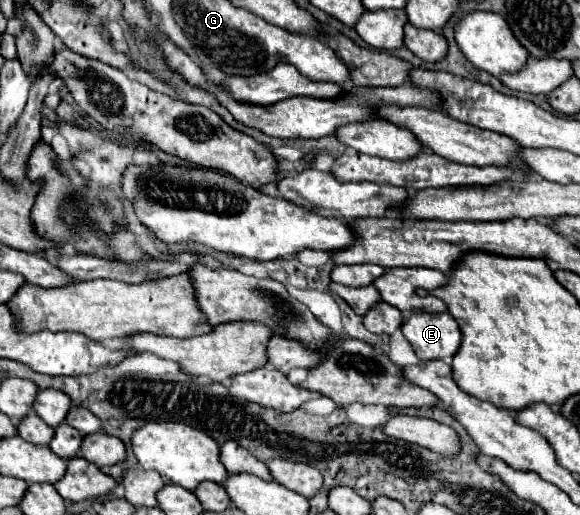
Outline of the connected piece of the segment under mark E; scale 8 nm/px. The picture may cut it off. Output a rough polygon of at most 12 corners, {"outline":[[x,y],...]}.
{"outline":[[410,314],[402,334],[420,360],[452,358],[462,342],[448,314]]}

